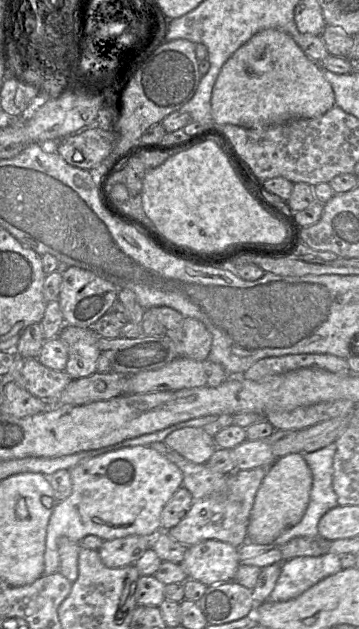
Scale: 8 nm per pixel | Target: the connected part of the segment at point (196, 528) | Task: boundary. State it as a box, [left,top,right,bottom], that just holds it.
[168,467,269,548]

